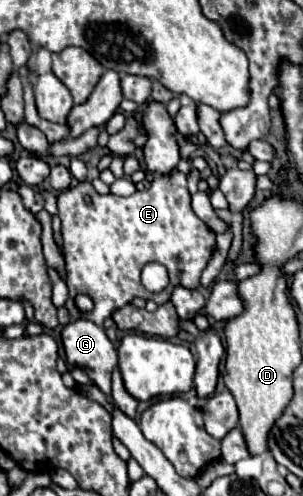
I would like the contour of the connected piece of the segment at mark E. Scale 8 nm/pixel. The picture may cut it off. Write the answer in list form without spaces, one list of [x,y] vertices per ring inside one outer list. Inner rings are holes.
[[[183,172],[155,176],[147,190],[135,192],[127,198],[115,194],[101,196],[93,190],[91,182],[85,180],[63,190],[57,196],[57,208],[67,272],[65,282],[69,288],[65,308],[73,320],[87,318],[103,326],[105,318],[129,304],[135,296],[163,304],[171,298],[171,290],[175,286],[197,288],[201,270],[205,270],[211,250],[215,248],[215,232],[211,232],[191,210],[187,176]],[[87,196],[91,198],[91,204],[85,202]],[[147,262],[159,262],[169,270],[169,286],[159,294],[147,292],[141,284],[141,268]],[[77,294],[91,296],[95,308],[87,314],[79,312],[73,302]]]

